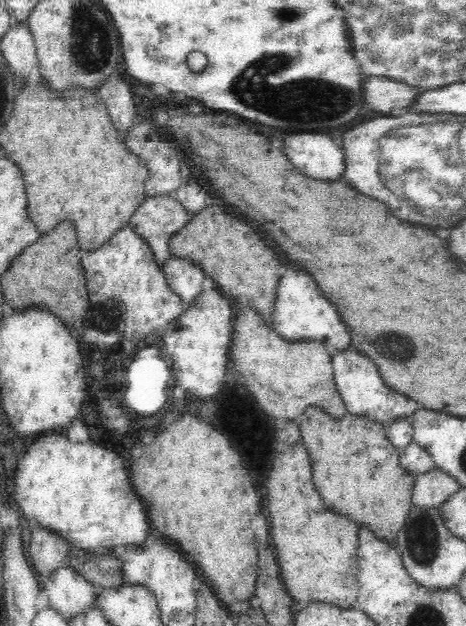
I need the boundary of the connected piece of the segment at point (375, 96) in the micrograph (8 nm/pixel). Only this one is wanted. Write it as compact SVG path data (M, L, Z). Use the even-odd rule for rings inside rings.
M364 77L365 104L374 112L390 112L396 108L408 110L419 90L388 77Z

